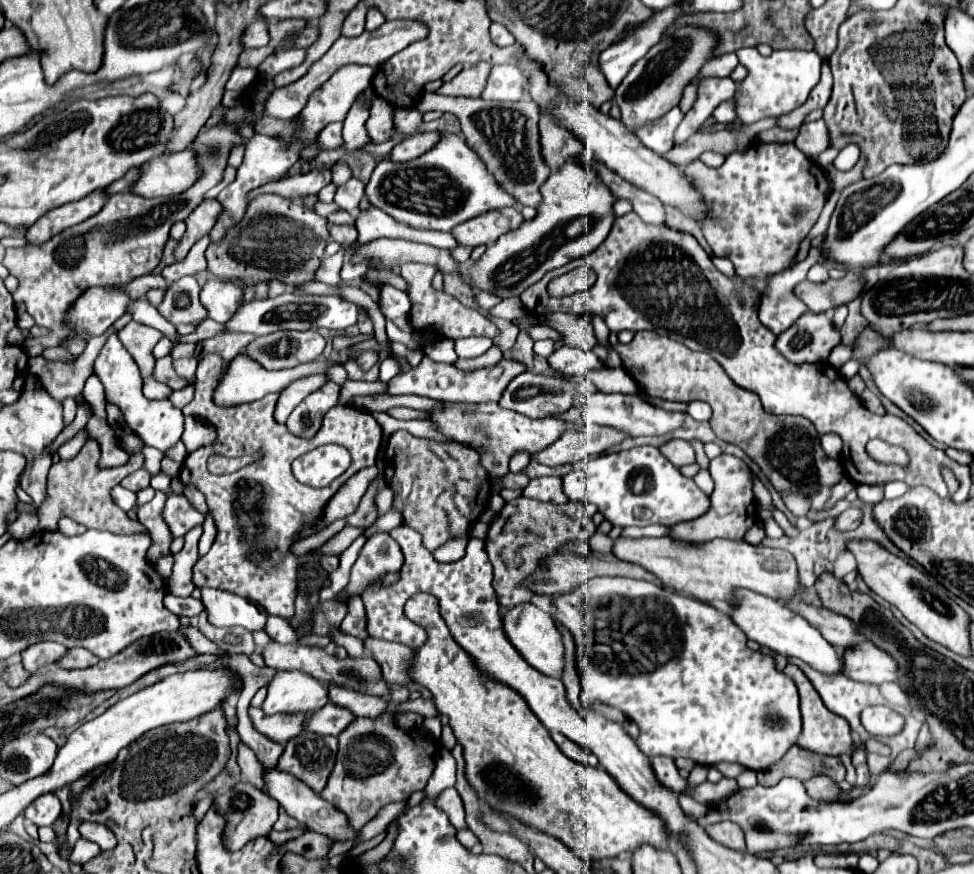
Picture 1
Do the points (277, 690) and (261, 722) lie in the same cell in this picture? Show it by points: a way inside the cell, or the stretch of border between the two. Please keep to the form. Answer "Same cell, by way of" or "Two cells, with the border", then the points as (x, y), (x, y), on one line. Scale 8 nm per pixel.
Two cells, with the border (261, 708), (264, 712), (264, 715), (269, 716), (280, 713), (308, 715)

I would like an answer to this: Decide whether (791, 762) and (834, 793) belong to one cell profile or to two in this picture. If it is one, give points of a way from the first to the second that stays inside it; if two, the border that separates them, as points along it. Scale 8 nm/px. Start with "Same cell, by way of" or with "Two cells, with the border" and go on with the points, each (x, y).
Two cells, with the border (803, 782), (820, 775), (825, 775), (838, 784)

